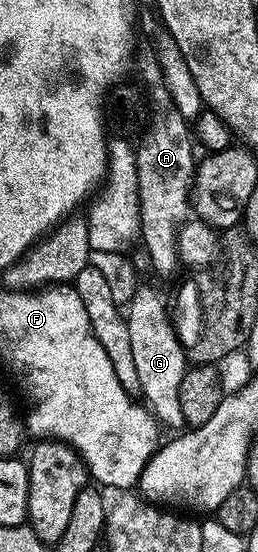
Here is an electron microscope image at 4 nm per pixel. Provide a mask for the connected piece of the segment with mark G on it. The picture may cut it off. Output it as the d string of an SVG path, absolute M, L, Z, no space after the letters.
M143 287L131 298L129 308L125 316L129 339L133 342L133 360L137 362L137 379L141 379L142 400L156 421L166 428L168 425L171 429L182 430L187 420L185 411L181 411L181 383L187 374L189 362L183 344L175 334L168 302L166 305L153 290Z

